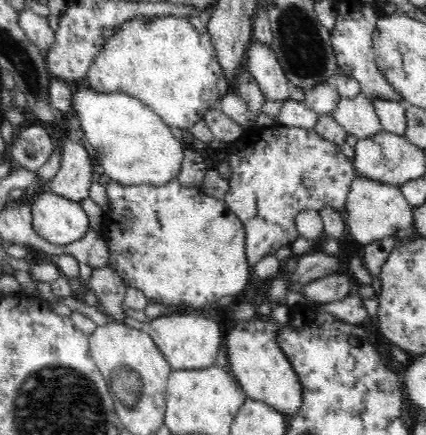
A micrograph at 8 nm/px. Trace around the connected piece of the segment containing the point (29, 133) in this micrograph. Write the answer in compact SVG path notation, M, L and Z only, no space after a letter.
M26 124L7 152L11 154L15 166L37 172L50 159L54 150L53 141L51 132L46 132L42 126L27 128Z

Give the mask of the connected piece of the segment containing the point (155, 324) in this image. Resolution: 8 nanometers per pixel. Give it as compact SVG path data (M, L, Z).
M178 313L148 320L145 328L162 351L164 358L174 371L203 369L214 365L220 346L224 343L224 332L218 322L198 313Z

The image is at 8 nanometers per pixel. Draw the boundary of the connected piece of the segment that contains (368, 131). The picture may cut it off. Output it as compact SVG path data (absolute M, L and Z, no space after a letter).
M362 92L354 99L342 97L332 116L347 135L355 136L358 141L372 138L383 132L373 102Z

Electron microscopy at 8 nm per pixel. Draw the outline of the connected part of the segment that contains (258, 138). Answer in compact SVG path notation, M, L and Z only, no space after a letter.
M276 122L272 127L259 128L255 127L253 130L248 130L239 140L234 140L225 148L225 154L222 161L226 161L232 169L232 177L229 180L229 189L225 194L225 203L228 208L235 212L235 215L242 221L246 232L246 244L245 251L247 254L247 261L253 268L256 266L266 254L275 254L276 250L285 247L291 247L295 240L300 237L298 229L296 229L296 217L302 211L312 210L320 212L324 207L332 207L344 210L346 206L347 194L350 190L350 186L357 178L357 173L353 164L342 153L341 147L334 145L332 142L320 137L313 129L305 130L304 128L297 127L284 127L280 123Z

